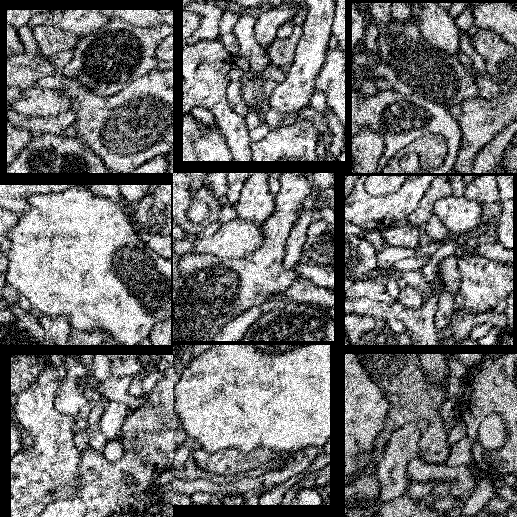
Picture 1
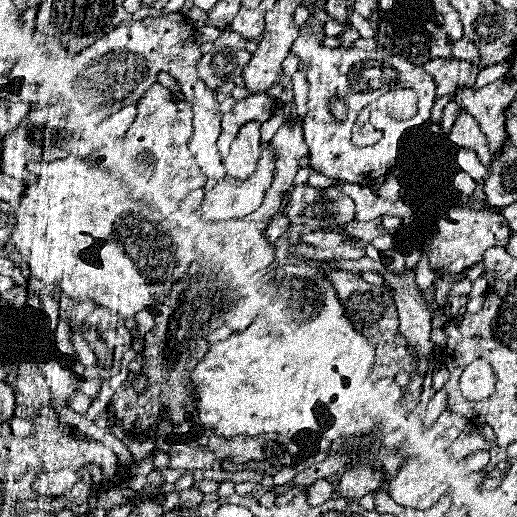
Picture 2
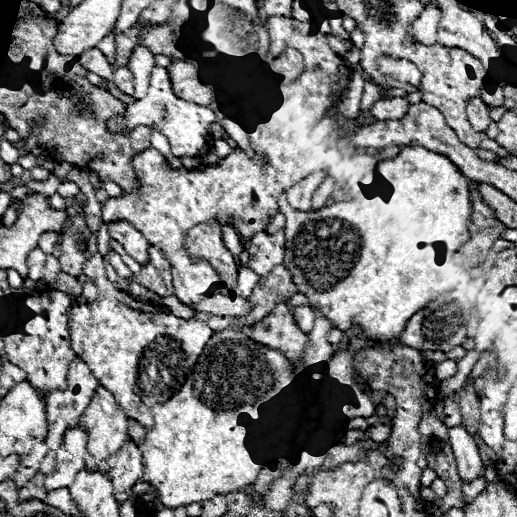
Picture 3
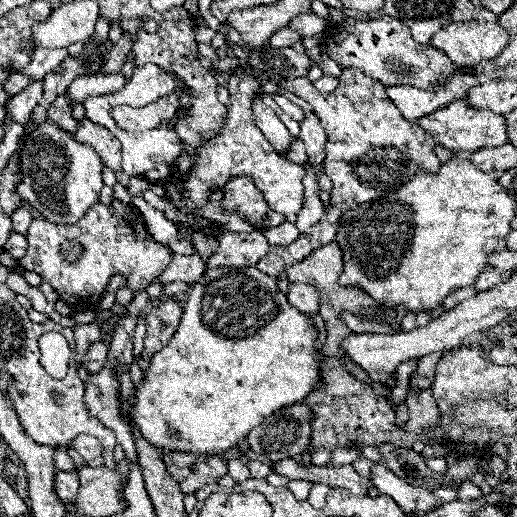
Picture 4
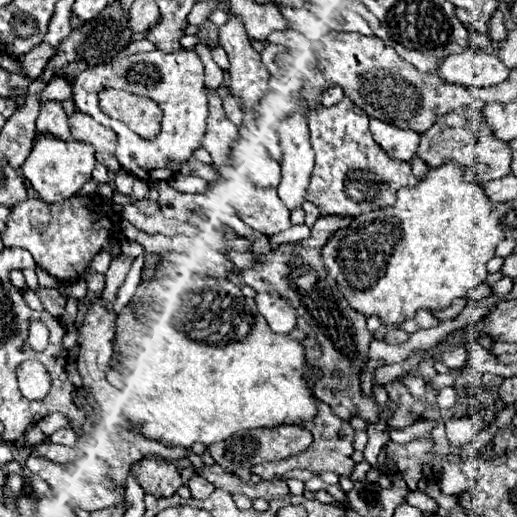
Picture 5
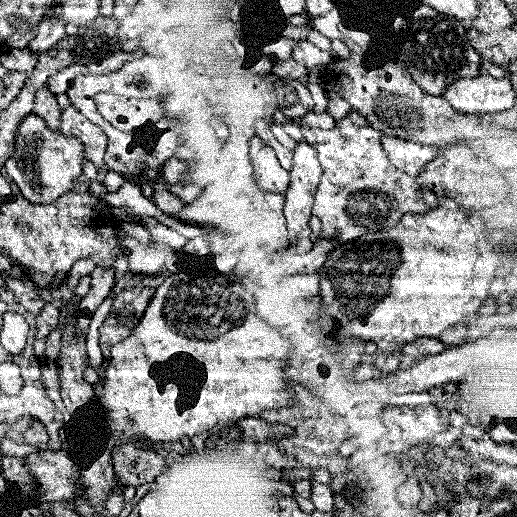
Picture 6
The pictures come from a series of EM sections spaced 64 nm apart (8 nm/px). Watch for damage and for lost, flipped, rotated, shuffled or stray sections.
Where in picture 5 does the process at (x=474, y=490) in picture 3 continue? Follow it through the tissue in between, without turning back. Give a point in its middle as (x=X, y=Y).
(x=405, y=514)

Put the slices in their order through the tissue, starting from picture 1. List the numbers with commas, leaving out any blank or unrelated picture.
1, 2, 5, 6, 4, 3

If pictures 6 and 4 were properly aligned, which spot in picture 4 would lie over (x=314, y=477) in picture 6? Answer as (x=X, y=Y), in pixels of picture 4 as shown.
(x=371, y=458)

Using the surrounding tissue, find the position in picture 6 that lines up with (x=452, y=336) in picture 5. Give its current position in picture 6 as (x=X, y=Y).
(x=449, y=359)

